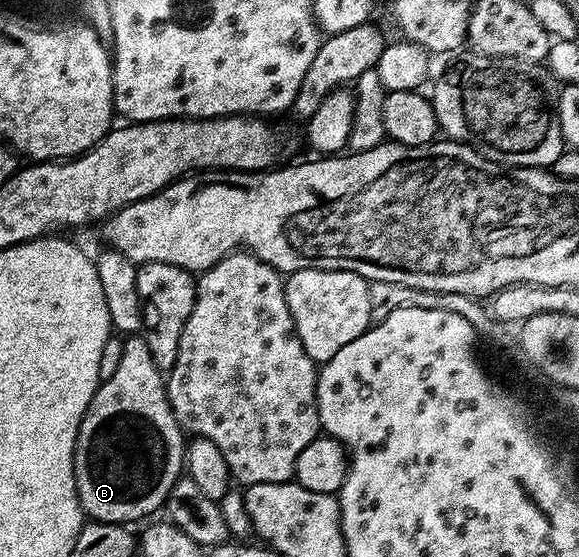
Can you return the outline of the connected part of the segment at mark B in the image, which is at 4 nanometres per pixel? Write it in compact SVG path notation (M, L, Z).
M137 333L134 335L129 335L124 339L124 348L122 349L122 357L118 360L118 369L114 369L114 377L110 377L109 379L103 380L101 382L100 388L96 390L94 393L94 397L90 401L90 405L86 409L86 413L84 414L84 420L80 423L80 428L78 429L78 437L76 438L76 456L74 457L74 473L76 474L76 492L78 493L78 497L80 498L80 507L84 510L85 516L89 520L96 520L100 523L117 523L123 525L132 525L132 522L135 519L144 519L147 520L149 517L147 515L152 515L156 510L163 508L168 499L168 494L171 492L172 486L178 482L178 480L182 476L182 472L186 467L186 435L182 430L180 422L176 419L176 414L174 413L174 409L170 405L170 401L168 400L168 388L166 386L165 376L158 369L158 365L154 365L154 357L150 357L150 345L146 345L146 341L144 340L143 334Z

